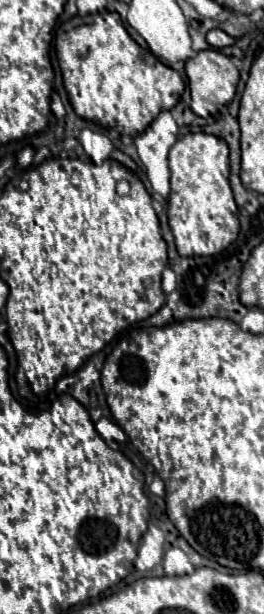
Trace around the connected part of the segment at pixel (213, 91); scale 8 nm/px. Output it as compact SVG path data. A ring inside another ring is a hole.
M215 48L201 50L193 58L189 58L185 62L185 74L187 74L187 80L189 80L191 110L197 116L207 118L209 114L215 114L221 106L229 104L233 100L233 96L235 96L237 82L239 82L239 70L235 68L235 64L223 52L219 52Z

